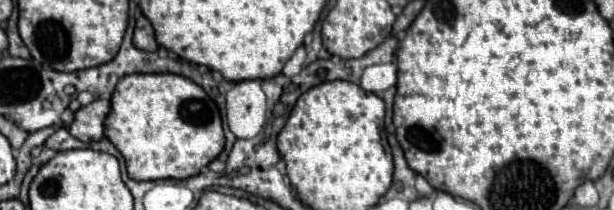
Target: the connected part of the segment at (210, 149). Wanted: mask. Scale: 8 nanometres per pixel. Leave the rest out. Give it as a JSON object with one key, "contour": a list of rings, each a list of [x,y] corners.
{"contour":[[[178,74],[124,76],[110,98],[104,136],[120,150],[130,178],[184,180],[206,168],[224,148],[220,112],[206,92]]]}

